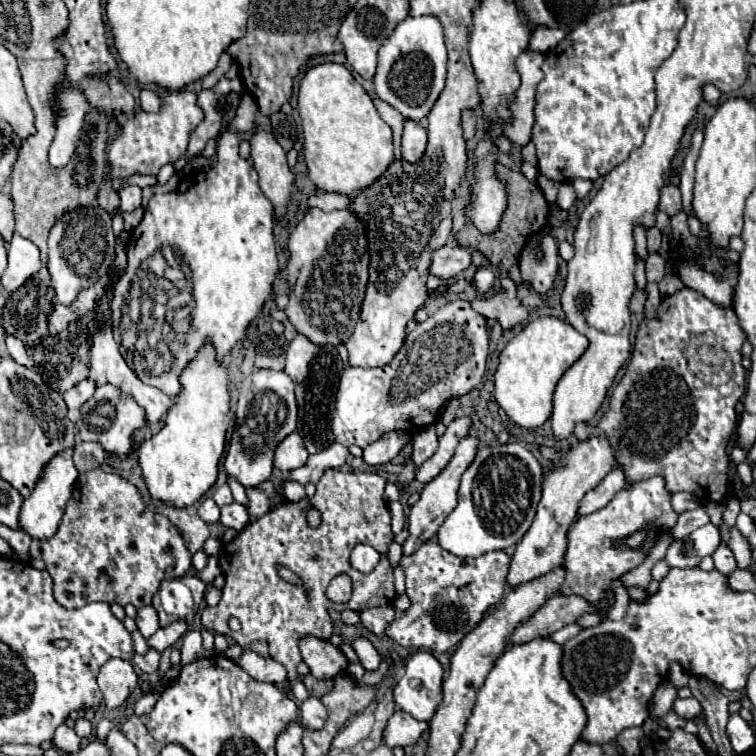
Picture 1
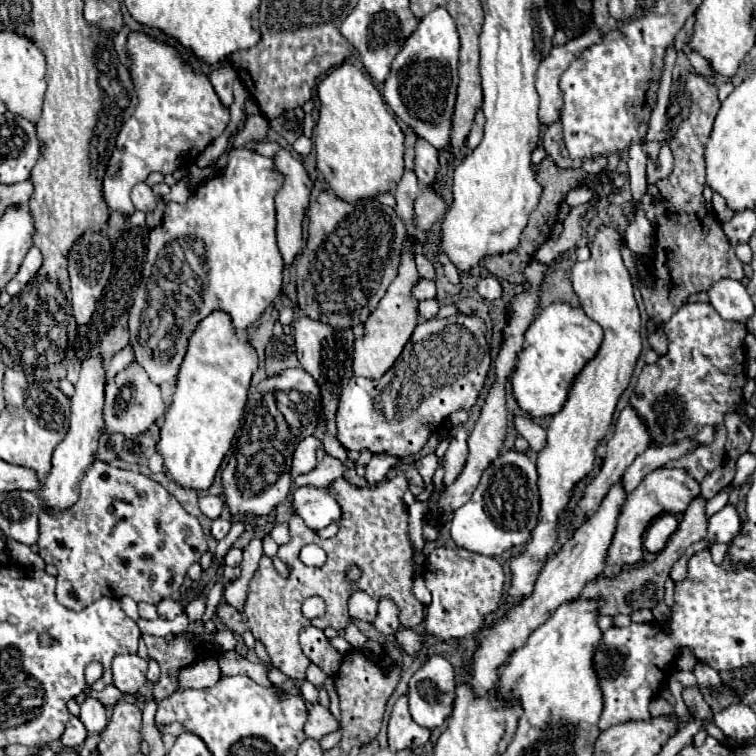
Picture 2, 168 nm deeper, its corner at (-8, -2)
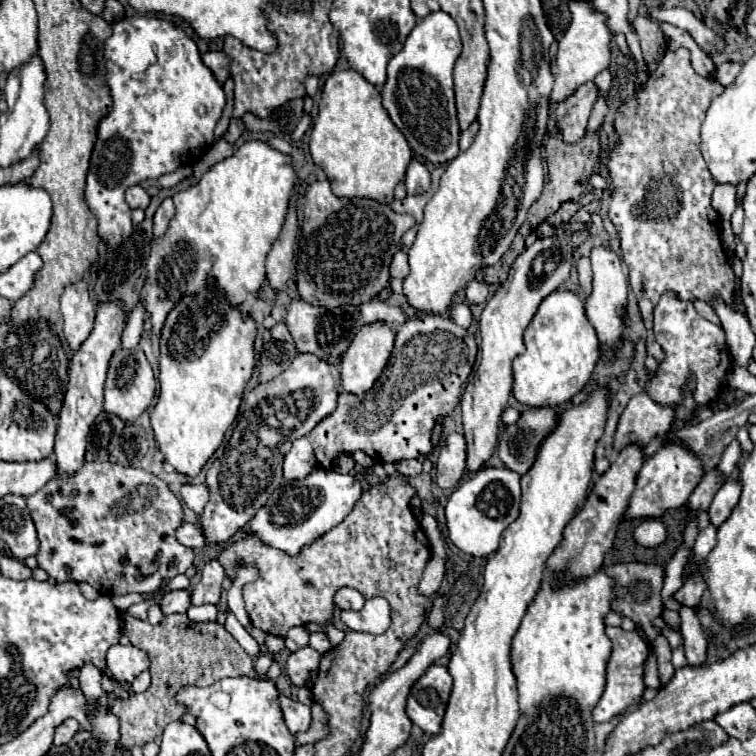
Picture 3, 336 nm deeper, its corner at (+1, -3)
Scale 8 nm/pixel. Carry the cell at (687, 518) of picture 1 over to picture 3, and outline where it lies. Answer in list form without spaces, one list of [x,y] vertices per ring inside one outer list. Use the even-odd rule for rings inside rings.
[[[732,441],[732,443],[726,447],[726,451],[724,451],[724,455],[722,455],[720,463],[718,463],[718,471],[722,471],[722,483],[728,481],[732,469],[736,467],[736,463],[738,463],[738,459],[740,459],[740,455],[742,455],[740,443],[738,443],[738,441]]]

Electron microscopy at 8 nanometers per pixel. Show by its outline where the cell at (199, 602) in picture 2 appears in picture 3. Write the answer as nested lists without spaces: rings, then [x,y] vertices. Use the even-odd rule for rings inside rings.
[[[212,559],[206,563],[202,571],[202,581],[190,589],[190,603],[192,605],[206,605],[206,603],[218,603],[222,593],[222,579],[224,579],[224,567],[218,563],[218,559]]]

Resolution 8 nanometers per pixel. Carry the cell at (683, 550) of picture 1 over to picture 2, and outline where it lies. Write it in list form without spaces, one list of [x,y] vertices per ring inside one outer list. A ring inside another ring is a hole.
[[[727,504],[723,510],[719,510],[709,518],[709,528],[705,538],[709,540],[709,544],[713,542],[729,544],[739,534],[739,528],[741,528],[741,518],[739,518],[737,506]]]

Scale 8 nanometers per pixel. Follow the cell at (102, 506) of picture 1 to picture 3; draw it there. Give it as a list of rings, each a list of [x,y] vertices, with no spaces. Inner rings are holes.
[[[90,461],[84,463],[82,469],[70,479],[54,477],[50,483],[46,483],[46,487],[30,495],[26,501],[40,541],[36,555],[38,565],[56,583],[86,581],[108,597],[128,593],[140,593],[148,597],[158,593],[164,581],[170,581],[178,573],[184,573],[188,567],[192,567],[194,549],[182,547],[182,543],[174,539],[178,523],[184,523],[180,501],[162,479],[146,473],[144,469]]]

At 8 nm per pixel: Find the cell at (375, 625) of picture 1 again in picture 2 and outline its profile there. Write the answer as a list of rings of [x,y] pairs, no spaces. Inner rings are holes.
[[[355,592],[349,598],[349,616],[357,618],[357,620],[365,620],[371,622],[371,618],[375,618],[375,610],[377,610],[377,602],[367,594],[367,592]]]

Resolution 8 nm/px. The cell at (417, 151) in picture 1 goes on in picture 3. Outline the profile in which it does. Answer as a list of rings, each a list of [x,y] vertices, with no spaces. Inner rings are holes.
[[[412,159],[406,171],[406,187],[410,195],[418,195],[430,189],[430,171],[418,159]]]

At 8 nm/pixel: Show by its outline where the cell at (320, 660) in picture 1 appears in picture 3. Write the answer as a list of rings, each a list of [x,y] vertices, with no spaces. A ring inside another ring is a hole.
[[[292,627],[292,629],[288,631],[286,639],[284,639],[286,649],[288,649],[288,651],[298,651],[300,647],[308,645],[308,637],[310,637],[310,633],[306,631],[306,627]]]

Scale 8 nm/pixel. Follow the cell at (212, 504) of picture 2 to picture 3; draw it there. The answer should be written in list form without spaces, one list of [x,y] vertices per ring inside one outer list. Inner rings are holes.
[[[184,485],[180,489],[180,495],[182,495],[184,503],[198,515],[204,511],[204,507],[208,503],[208,489],[206,489],[206,485]]]

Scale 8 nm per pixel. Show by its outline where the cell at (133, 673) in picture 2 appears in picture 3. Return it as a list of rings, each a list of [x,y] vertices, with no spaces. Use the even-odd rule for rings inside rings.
[[[112,645],[106,653],[106,665],[114,681],[132,683],[134,677],[148,669],[148,657],[134,645]]]

